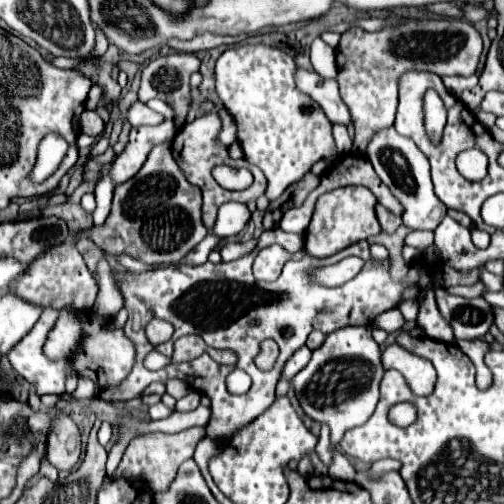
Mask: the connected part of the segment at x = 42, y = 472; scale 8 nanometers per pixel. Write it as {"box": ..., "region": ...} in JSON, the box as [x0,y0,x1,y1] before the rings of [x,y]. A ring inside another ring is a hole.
{"box":[33,455,59,483],"region":[[[46,455],[41,461],[39,473],[33,478],[33,483],[43,477],[52,480],[52,482],[59,480],[58,470],[48,462]]]}

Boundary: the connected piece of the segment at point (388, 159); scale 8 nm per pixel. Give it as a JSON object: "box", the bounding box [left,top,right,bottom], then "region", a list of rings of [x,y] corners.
{"box":[366,126,446,230],"region":[[[390,126],[390,128],[374,134],[374,138],[370,140],[370,144],[366,148],[366,156],[372,162],[380,180],[400,200],[400,204],[404,208],[404,214],[402,214],[404,224],[412,230],[436,230],[440,220],[446,216],[446,206],[436,198],[436,194],[432,190],[428,158],[416,148],[416,144],[410,138],[400,136],[394,130],[394,126]]]}

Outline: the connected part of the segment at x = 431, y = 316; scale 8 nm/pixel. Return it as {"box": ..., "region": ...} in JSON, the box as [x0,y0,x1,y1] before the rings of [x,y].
{"box":[416,290,454,344],"region":[[[421,290],[418,302],[420,302],[420,312],[418,312],[416,322],[418,322],[418,326],[424,328],[424,334],[432,340],[450,344],[454,340],[454,332],[452,332],[452,326],[442,318],[442,314],[436,306],[434,291]]]}

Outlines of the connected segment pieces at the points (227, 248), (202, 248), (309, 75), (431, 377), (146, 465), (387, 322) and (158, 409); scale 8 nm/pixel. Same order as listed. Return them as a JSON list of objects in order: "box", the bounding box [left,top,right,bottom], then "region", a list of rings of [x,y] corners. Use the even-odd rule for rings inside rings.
[{"box":[220,242,252,262],"region":[[[228,242],[228,244],[224,244],[224,246],[222,246],[220,254],[222,254],[222,260],[224,260],[224,262],[232,262],[232,260],[236,260],[240,254],[244,254],[244,252],[250,252],[250,250],[252,250],[252,244]]]},{"box":[180,234,220,264],"region":[[[208,234],[188,256],[184,256],[184,258],[180,260],[180,264],[204,264],[204,262],[208,260],[208,254],[218,246],[218,242],[220,242],[218,236]]]},{"box":[296,68,352,126],"region":[[[298,68],[296,84],[298,84],[300,92],[308,94],[310,98],[314,98],[322,106],[324,114],[328,116],[328,120],[332,124],[342,124],[342,126],[350,126],[352,124],[350,110],[344,104],[344,100],[340,98],[336,80],[322,78],[318,72],[308,72],[308,70]]]},{"box":[382,344,436,396],"region":[[[390,344],[382,352],[382,364],[386,370],[394,368],[394,370],[402,372],[414,394],[426,396],[434,390],[436,370],[430,364],[430,360],[426,360],[422,356],[414,356],[412,352],[408,352],[406,348],[402,348],[398,344]]]},{"box":[112,428,206,492],"region":[[[188,428],[176,434],[152,434],[152,436],[140,436],[134,442],[130,442],[130,448],[126,448],[122,462],[114,470],[112,478],[130,478],[130,480],[142,480],[150,486],[154,486],[156,492],[164,492],[170,482],[174,480],[178,466],[192,458],[196,444],[206,436],[206,428]]]},{"box":[374,308,406,332],"region":[[[398,308],[386,310],[386,312],[382,312],[382,314],[374,320],[374,324],[376,324],[378,328],[386,330],[386,332],[398,332],[398,330],[402,330],[404,322],[406,322],[406,320],[404,320],[404,316],[402,316],[402,312],[400,312]]]},{"box":[148,402,174,420],"region":[[[158,402],[158,404],[150,406],[150,410],[148,410],[148,414],[150,414],[150,418],[152,418],[152,420],[162,420],[162,418],[170,416],[172,412],[174,412],[174,410],[172,410],[172,408],[168,408],[168,406],[164,406],[162,402]]]}]

